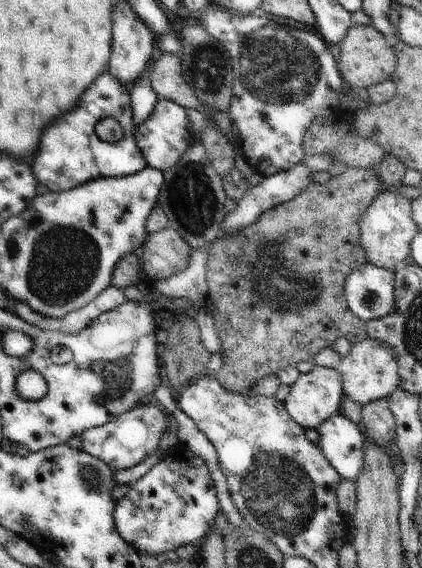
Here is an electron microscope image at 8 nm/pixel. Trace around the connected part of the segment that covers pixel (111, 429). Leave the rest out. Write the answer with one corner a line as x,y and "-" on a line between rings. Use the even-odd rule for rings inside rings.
141,403
105,425
85,430
80,435
83,441
81,448
86,454
101,460
113,470
129,469
154,454
166,430
163,409
160,406

